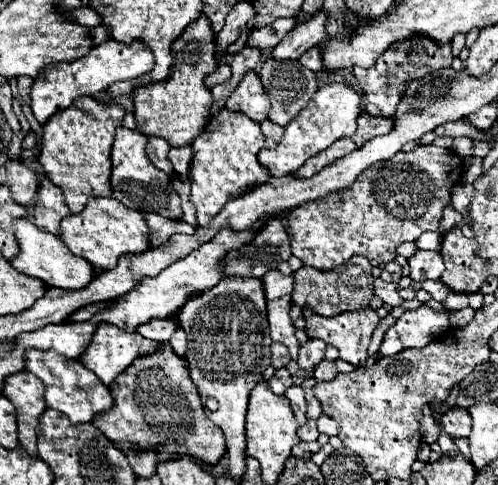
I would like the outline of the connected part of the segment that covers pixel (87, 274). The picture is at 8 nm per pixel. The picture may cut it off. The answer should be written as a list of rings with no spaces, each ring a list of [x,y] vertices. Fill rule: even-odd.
[[[15,219],[13,227],[15,227],[15,237],[17,237],[19,249],[21,249],[21,253],[11,261],[11,265],[17,271],[37,277],[49,287],[61,287],[61,289],[81,289],[81,287],[85,287],[85,283],[93,281],[93,277],[95,277],[93,265],[89,261],[73,255],[59,237],[37,229],[29,219]]]

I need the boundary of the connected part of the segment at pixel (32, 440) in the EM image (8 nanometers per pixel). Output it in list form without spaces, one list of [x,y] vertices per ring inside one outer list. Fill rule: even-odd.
[[[29,371],[15,373],[7,377],[3,395],[17,409],[17,425],[19,425],[19,443],[21,447],[37,457],[37,423],[41,413],[47,409],[45,405],[45,385]]]

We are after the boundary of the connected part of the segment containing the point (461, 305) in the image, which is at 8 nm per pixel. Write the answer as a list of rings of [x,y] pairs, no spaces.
[[[449,291],[447,299],[443,301],[443,307],[447,311],[459,311],[459,309],[465,309],[467,307],[467,295],[457,295],[455,291]]]

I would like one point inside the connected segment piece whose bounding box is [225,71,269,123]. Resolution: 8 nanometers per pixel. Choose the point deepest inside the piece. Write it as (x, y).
(249, 98)

